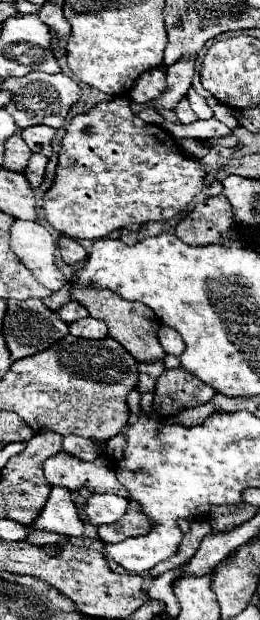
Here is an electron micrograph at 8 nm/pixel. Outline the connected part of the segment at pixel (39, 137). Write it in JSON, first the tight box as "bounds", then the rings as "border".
{"bounds":[21,126,55,158],"border":[[[31,126],[31,128],[25,128],[21,132],[21,136],[33,152],[39,152],[47,158],[53,154],[53,144],[51,144],[53,138],[55,138],[53,128],[49,128],[49,126]]]}

